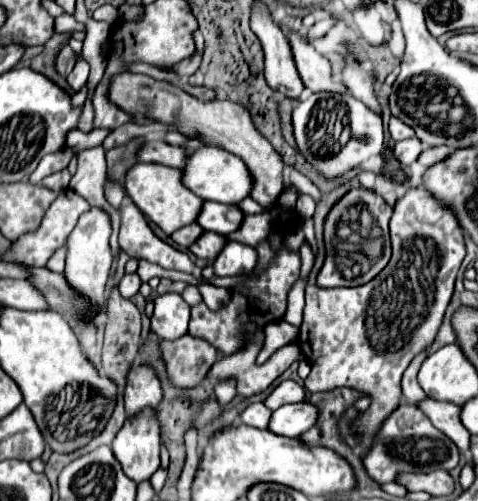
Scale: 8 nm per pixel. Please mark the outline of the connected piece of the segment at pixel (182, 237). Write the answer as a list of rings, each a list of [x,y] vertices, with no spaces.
[[[188,224],[188,226],[184,226],[184,228],[178,228],[176,232],[172,232],[170,234],[170,238],[176,242],[176,244],[180,244],[180,246],[190,246],[200,234],[202,234],[204,230],[200,228],[200,224]]]

